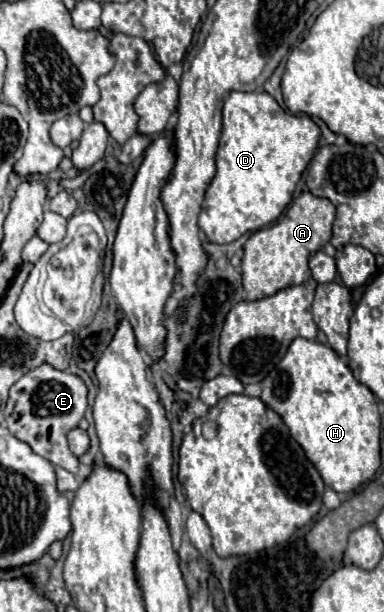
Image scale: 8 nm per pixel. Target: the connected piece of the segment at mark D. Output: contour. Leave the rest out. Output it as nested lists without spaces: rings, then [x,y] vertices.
[[[232,91],[224,101],[216,175],[206,189],[200,229],[214,243],[232,243],[246,231],[274,223],[292,199],[302,171],[318,148],[320,127],[308,115],[284,111],[266,91]]]

